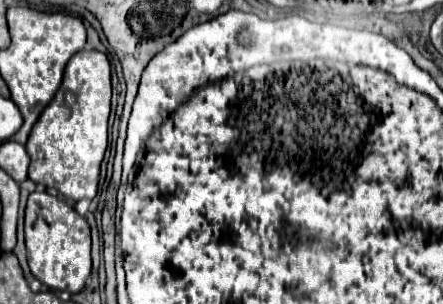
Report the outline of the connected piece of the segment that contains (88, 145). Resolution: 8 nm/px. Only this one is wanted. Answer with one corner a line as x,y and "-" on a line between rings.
79,51
73,55
65,67
63,81
53,97
53,101
45,107
41,117
31,129
27,139
27,153
31,159
29,179
33,183
41,183
45,187
57,189
69,201
93,199
97,195
99,183
99,167
107,149
107,119
111,109
111,67
109,59
101,51

